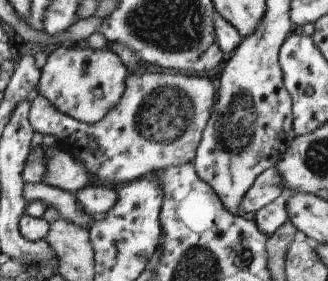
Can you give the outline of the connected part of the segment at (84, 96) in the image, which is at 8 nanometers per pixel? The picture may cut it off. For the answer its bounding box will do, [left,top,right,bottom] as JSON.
[35,43,128,124]

